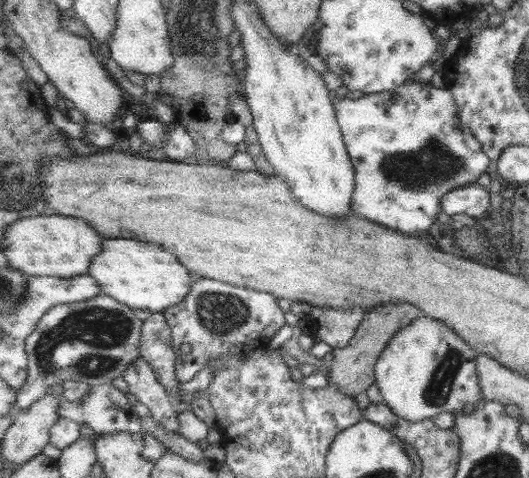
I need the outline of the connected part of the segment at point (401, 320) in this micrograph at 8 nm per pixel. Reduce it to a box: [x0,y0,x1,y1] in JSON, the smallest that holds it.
[327,303,422,398]

